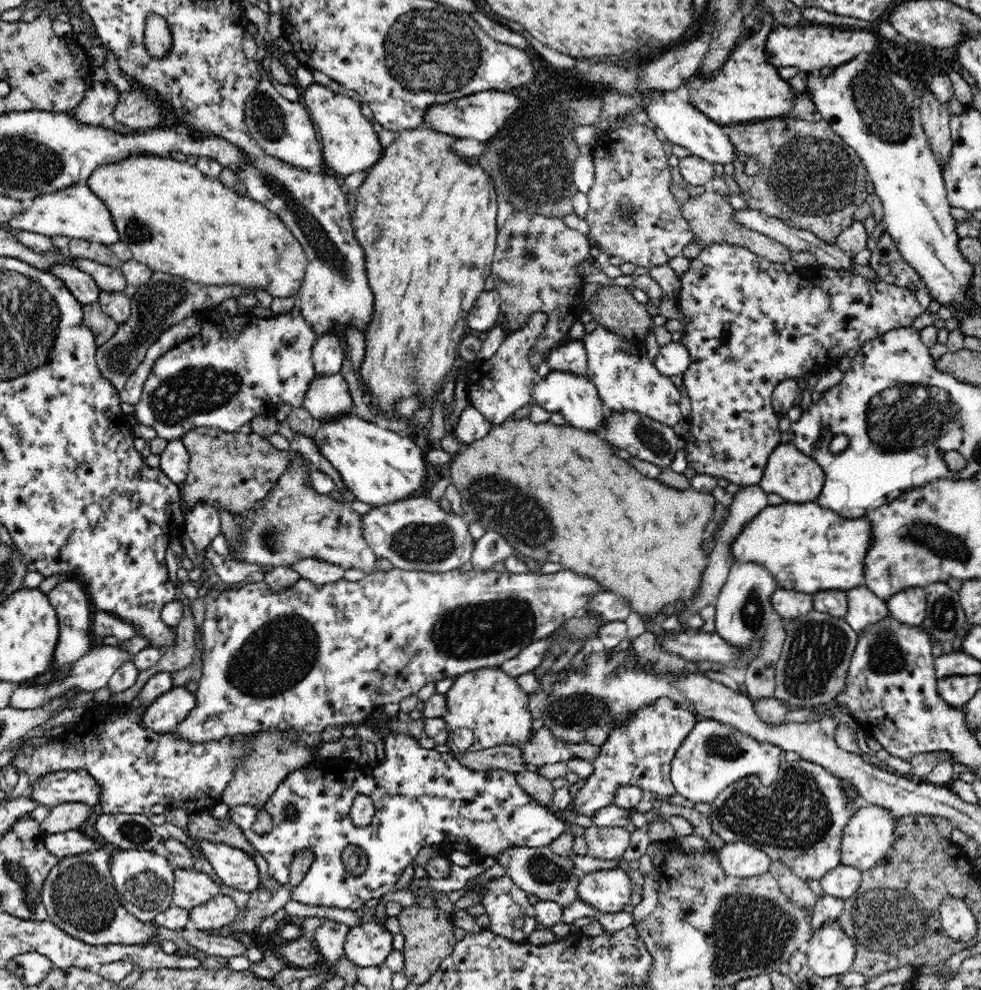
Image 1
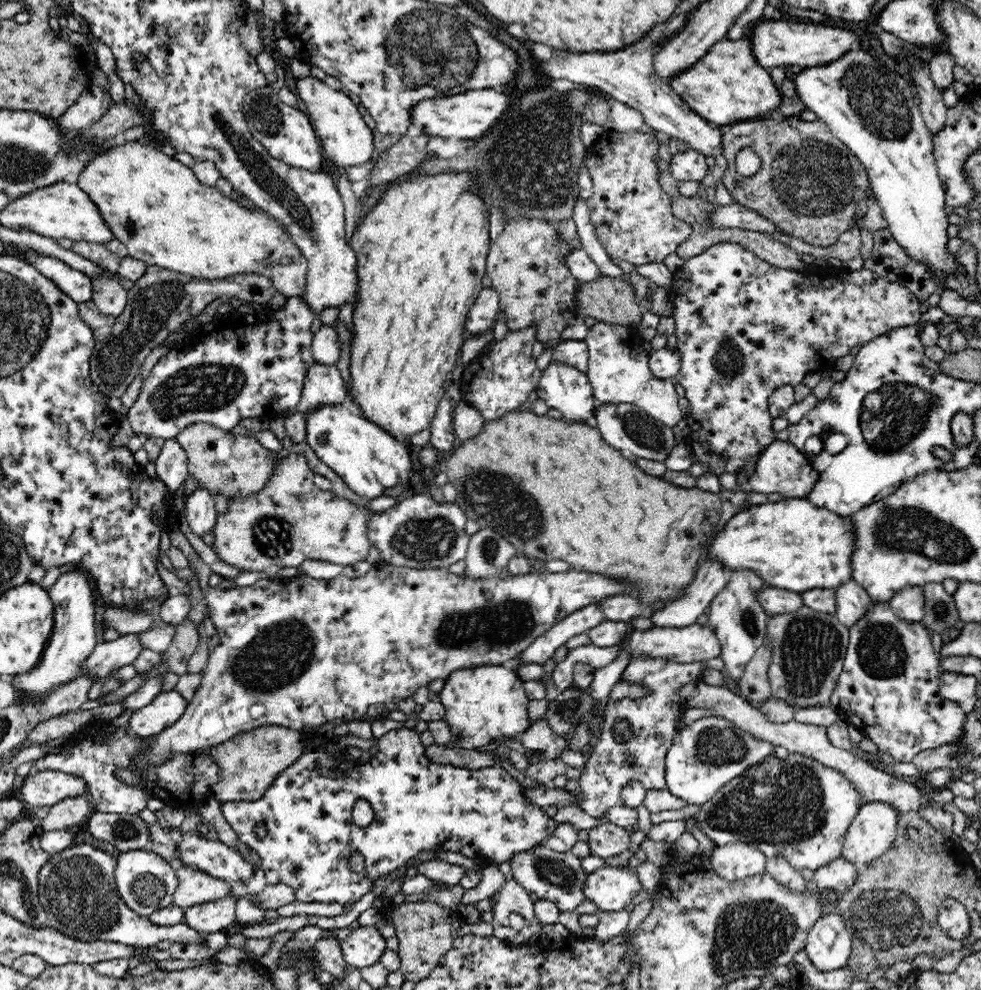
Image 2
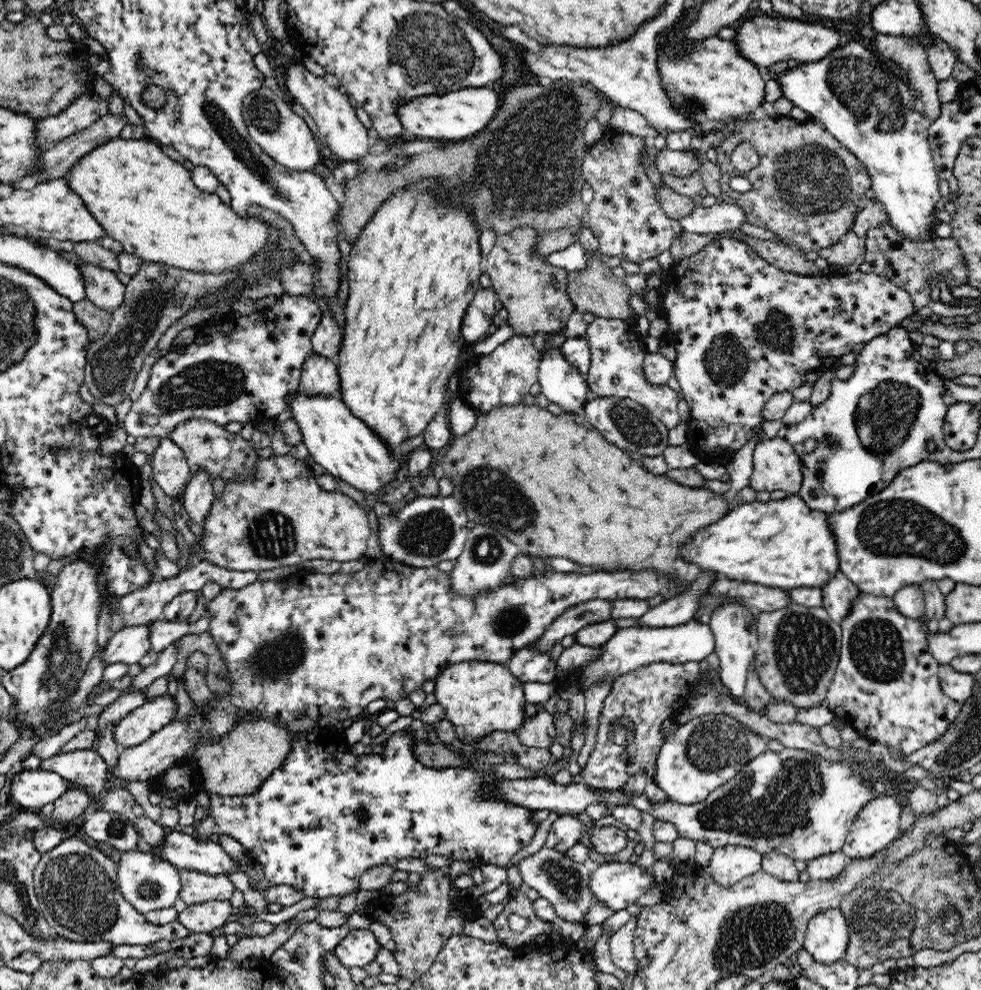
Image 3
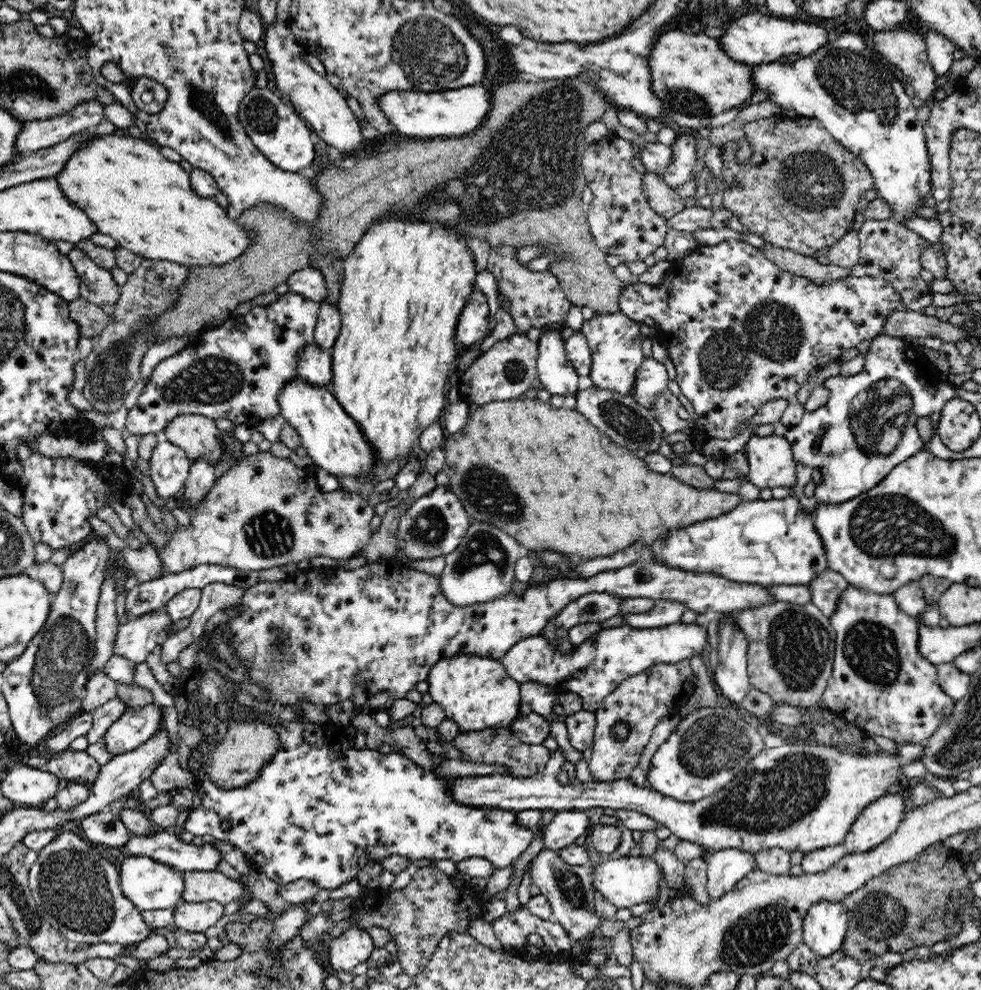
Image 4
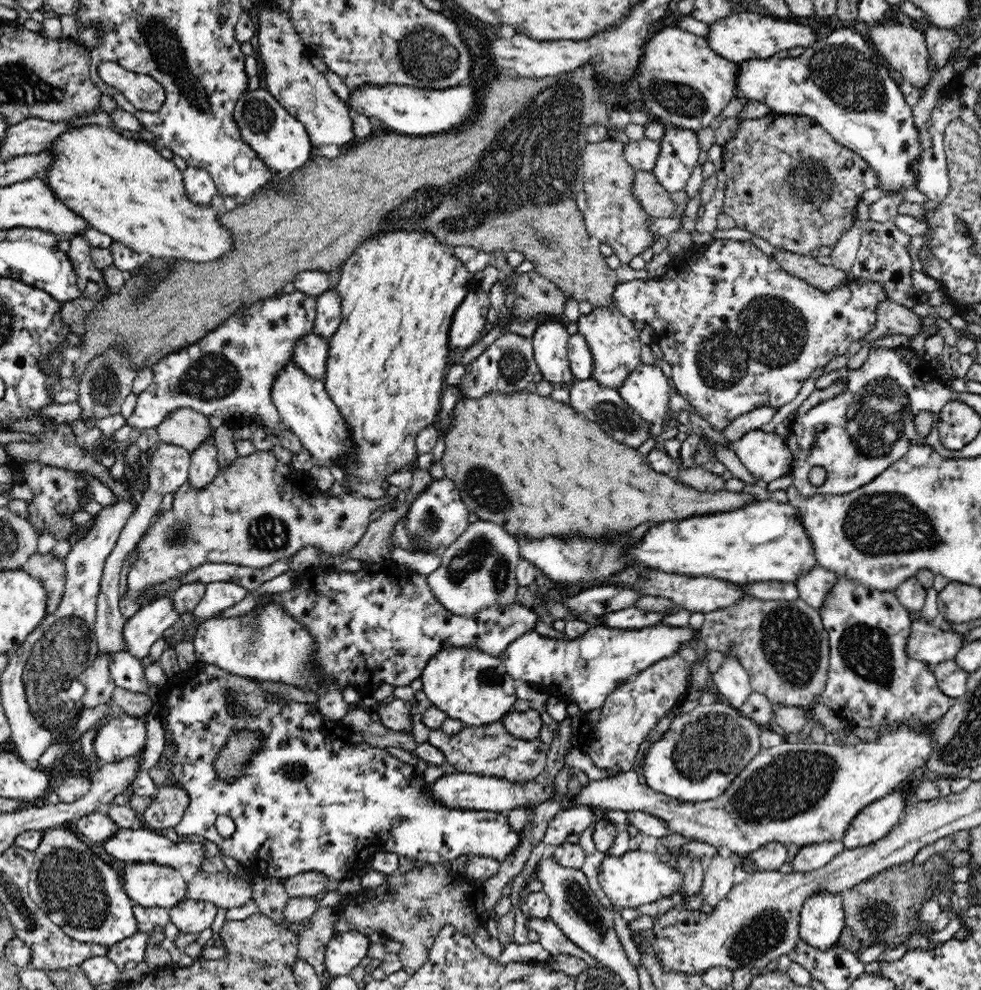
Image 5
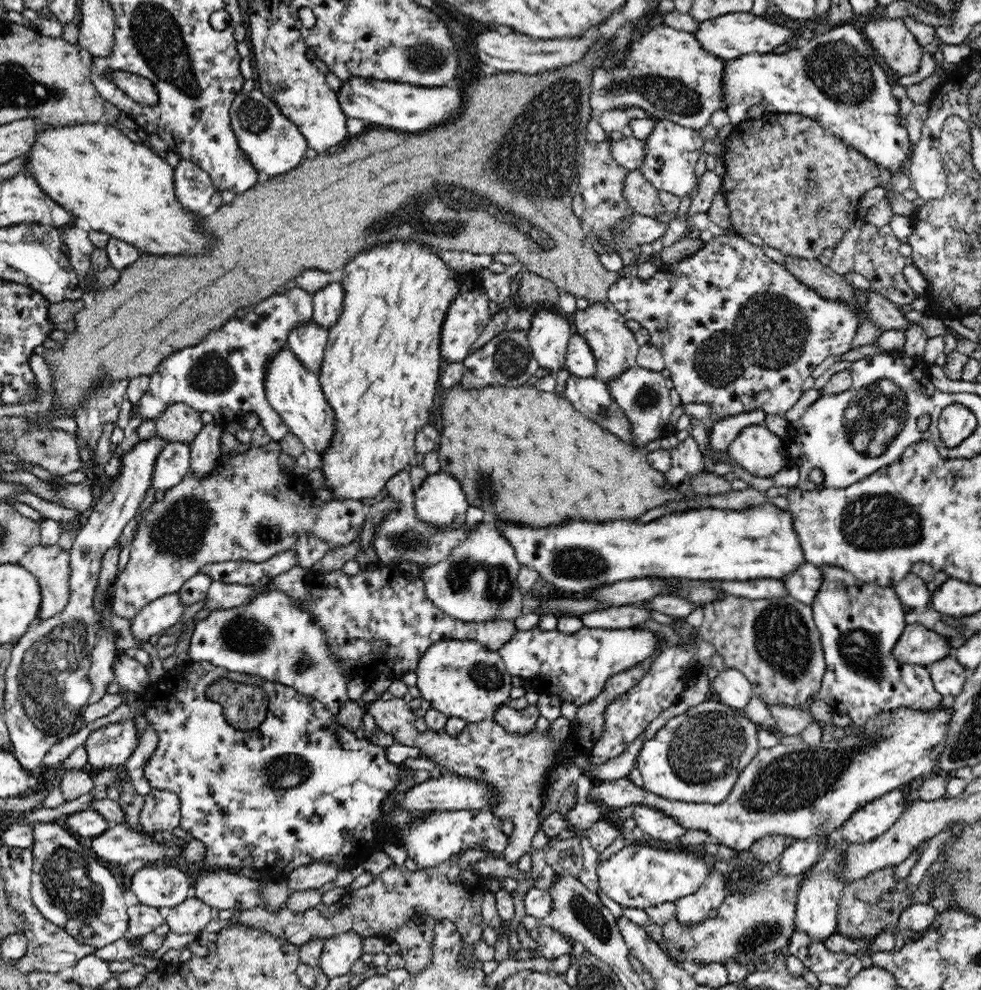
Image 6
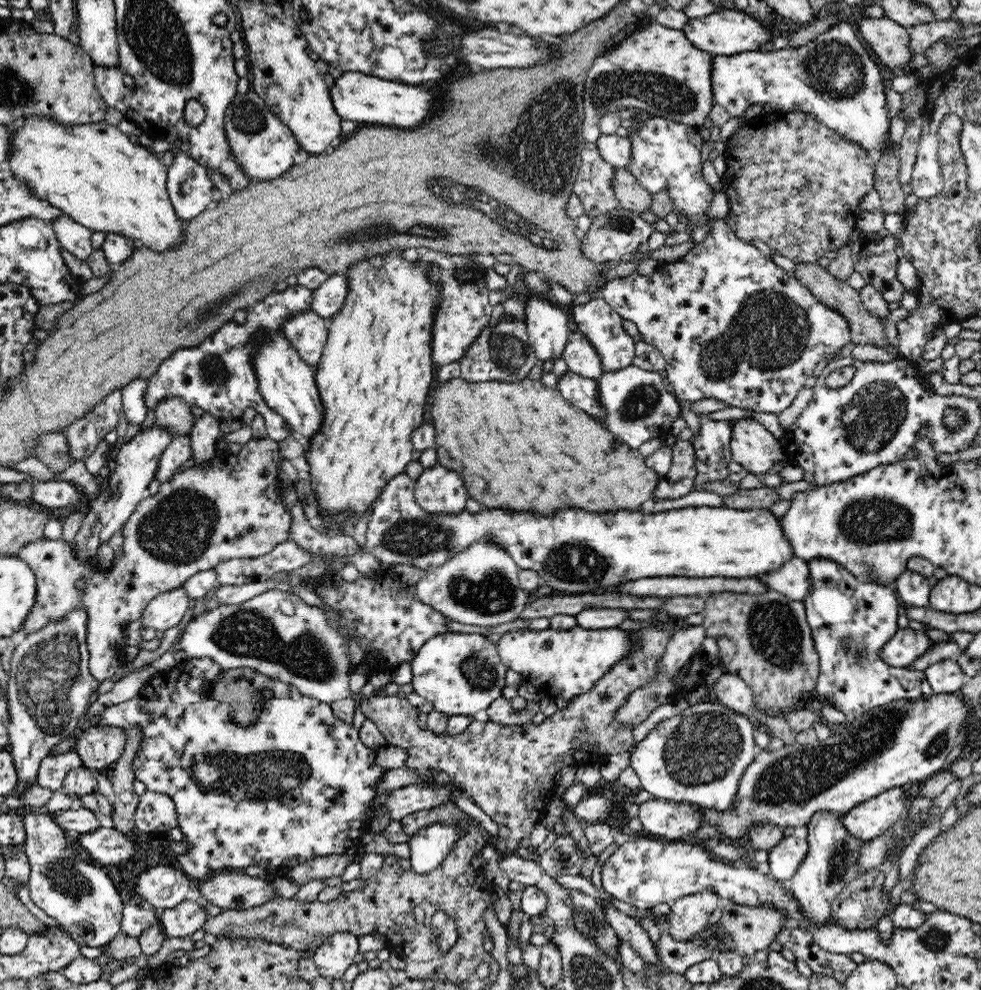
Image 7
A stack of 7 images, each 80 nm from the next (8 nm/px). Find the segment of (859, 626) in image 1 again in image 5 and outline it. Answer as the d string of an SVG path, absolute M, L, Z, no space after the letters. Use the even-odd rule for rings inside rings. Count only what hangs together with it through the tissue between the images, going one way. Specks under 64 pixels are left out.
M816 565L805 575L795 580L799 598L807 602L812 608L820 610L828 591L836 582L838 574Z

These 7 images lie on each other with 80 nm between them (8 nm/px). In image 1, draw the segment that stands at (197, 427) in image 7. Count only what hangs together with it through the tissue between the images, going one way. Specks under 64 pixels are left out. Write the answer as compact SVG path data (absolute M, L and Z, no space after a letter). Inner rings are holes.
M200 501L185 513L183 532L186 532L190 541L194 543L196 551L203 556L210 547L215 536L222 533L220 529L220 515L210 503Z

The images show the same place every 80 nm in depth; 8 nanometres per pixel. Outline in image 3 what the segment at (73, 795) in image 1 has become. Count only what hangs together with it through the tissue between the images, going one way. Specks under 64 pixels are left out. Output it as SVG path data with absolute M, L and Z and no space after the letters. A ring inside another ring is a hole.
M40 769L14 774L9 784L9 793L13 802L24 810L40 809L54 802L68 789L78 786L58 774Z

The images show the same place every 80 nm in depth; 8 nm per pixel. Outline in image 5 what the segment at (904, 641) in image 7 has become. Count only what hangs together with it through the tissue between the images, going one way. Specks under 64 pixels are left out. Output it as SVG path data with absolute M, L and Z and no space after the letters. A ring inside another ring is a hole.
M915 621L910 627L906 655L928 666L938 665L948 660L955 660L964 638L964 635L952 630L942 631L937 623Z

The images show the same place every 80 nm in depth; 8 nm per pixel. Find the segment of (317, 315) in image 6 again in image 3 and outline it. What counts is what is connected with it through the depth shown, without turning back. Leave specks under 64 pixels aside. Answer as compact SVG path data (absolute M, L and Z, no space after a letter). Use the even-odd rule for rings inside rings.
M323 312L311 338L312 350L320 356L335 359L340 350L342 335L343 329L340 329L332 313Z

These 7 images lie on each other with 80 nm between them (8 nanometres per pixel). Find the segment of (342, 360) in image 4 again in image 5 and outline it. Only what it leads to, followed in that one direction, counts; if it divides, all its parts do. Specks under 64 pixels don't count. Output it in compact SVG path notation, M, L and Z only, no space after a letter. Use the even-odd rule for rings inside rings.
M392 230L392 232L378 234L378 236L372 236L372 238L364 240L355 252L350 255L350 258L341 266L340 282L337 287L340 301L342 301L341 323L336 329L336 332L328 340L328 358L323 383L332 402L338 407L342 418L346 421L349 441L353 448L351 457L339 462L339 468L346 474L346 484L348 484L347 492L349 494L370 498L373 501L379 500L384 502L389 499L390 494L382 489L384 480L391 474L412 466L411 462L417 458L415 440L418 433L428 426L436 425L438 422L437 416L441 406L442 384L444 384L443 380L446 377L444 374L446 374L449 364L449 326L451 325L456 307L466 298L470 287L474 285L474 276L468 273L464 264L452 255L450 249L448 249L449 247L451 246L442 244L429 232Z

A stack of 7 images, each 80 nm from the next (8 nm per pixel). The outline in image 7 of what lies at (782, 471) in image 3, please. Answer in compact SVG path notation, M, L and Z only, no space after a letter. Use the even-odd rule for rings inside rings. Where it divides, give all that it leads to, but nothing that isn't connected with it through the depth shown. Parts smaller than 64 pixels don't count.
M752 418L732 421L731 455L733 460L742 465L744 473L768 473L775 462L785 460L781 443L782 440L776 439L762 424Z

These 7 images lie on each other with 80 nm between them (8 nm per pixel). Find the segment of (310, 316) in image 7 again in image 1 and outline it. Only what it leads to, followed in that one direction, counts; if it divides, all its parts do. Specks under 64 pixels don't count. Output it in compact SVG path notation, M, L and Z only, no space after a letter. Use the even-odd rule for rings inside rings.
M342 374L314 375L306 391L303 407L312 413L318 423L352 413L352 397Z

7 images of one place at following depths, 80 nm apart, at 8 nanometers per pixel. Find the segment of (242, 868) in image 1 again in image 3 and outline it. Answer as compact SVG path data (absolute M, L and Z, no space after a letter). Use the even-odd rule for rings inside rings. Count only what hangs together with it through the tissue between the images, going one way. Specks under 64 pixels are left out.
M176 829L169 830L165 842L154 854L173 864L177 869L196 870L206 874L224 874L240 870L216 838L193 838Z

